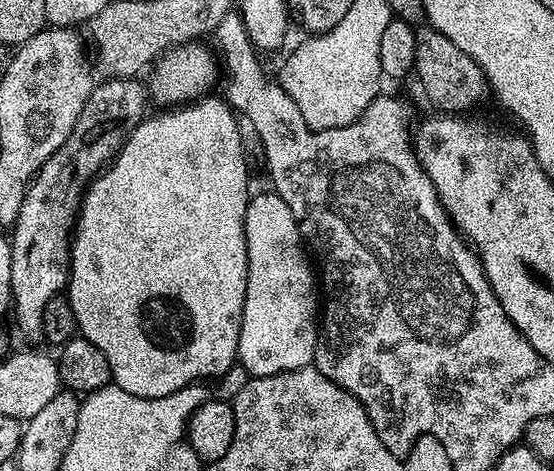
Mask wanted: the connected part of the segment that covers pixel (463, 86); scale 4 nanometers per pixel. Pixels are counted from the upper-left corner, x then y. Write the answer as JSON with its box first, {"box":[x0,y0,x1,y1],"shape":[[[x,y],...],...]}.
{"box":[415,27,490,114],"shape":[[[431,27],[417,28],[417,45],[415,46],[415,76],[421,79],[421,88],[425,96],[434,104],[436,111],[441,114],[469,114],[473,107],[484,96],[490,95],[489,83],[485,81],[483,70],[471,58],[471,54],[463,54],[451,38],[439,34]]]}

